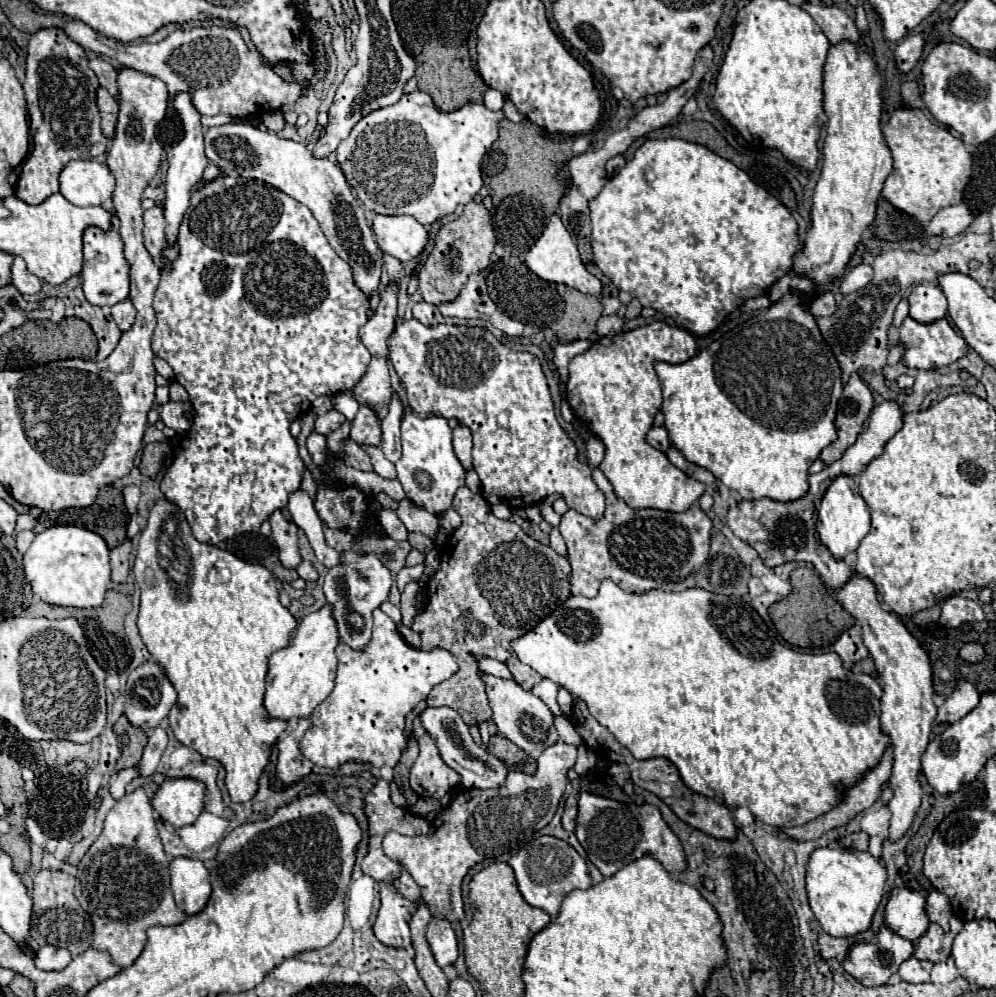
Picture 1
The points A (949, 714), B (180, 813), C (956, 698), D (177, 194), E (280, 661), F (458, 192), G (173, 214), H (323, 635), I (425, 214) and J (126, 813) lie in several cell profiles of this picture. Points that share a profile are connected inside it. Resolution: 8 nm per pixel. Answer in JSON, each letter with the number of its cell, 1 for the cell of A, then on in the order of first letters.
{"A":1,"B":2,"C":1,"D":3,"E":4,"F":5,"G":3,"H":4,"I":5,"J":6}

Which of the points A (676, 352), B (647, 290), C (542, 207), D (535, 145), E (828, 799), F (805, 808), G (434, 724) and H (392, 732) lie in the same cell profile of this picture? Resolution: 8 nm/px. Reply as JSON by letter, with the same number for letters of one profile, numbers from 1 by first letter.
{"A":1,"B":2,"C":3,"D":3,"E":4,"F":4,"G":5,"H":6}

